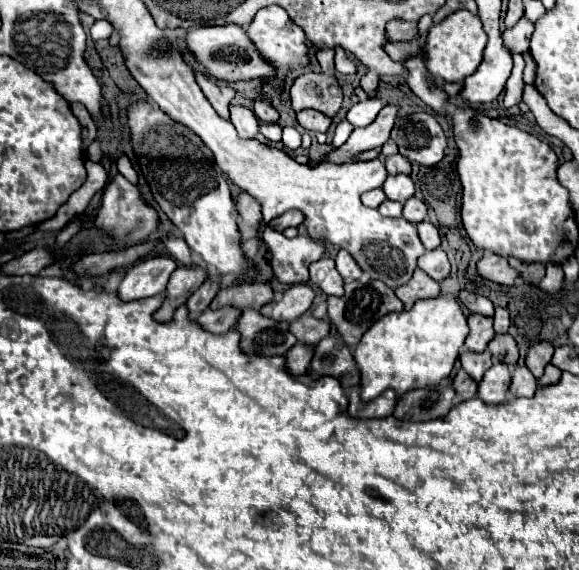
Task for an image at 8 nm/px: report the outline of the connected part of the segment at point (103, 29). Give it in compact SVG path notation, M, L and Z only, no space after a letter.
M98 20L98 22L92 26L90 36L92 36L94 40L110 38L110 34L112 34L112 30L114 30L114 26L110 26L110 24L112 24L112 22L108 22L108 20Z

